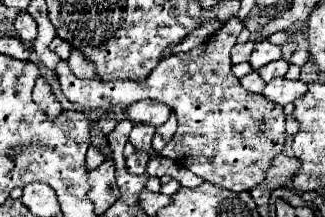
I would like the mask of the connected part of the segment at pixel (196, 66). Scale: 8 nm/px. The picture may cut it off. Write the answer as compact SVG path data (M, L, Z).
M230 17L228 23L208 37L202 45L188 53L176 53L158 63L150 73L148 81L110 81L100 83L98 79L78 79L60 61L56 67L62 93L70 103L78 103L86 109L120 111L140 99L156 99L166 103L178 117L178 131L172 141L160 151L162 157L174 159L176 163L190 169L194 175L208 183L230 191L250 191L254 185L264 181L274 157L284 151L286 127L282 105L268 101L264 95L246 91L230 71L230 49L236 43L236 35L244 29L238 17Z

